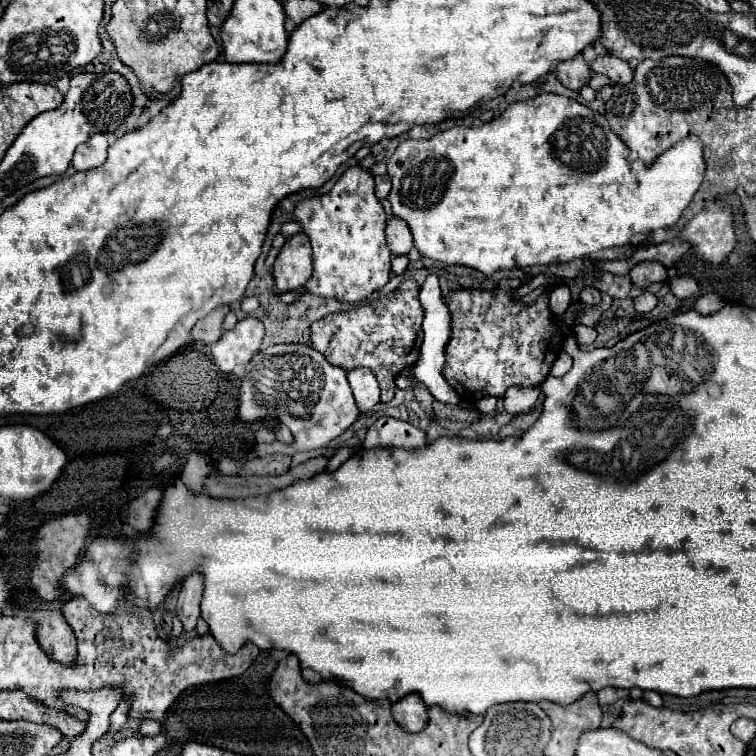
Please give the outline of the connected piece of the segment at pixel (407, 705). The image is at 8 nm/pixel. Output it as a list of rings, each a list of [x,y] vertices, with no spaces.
[[[410,695],[392,705],[394,721],[408,733],[420,733],[428,725],[426,705],[420,701],[420,695]]]

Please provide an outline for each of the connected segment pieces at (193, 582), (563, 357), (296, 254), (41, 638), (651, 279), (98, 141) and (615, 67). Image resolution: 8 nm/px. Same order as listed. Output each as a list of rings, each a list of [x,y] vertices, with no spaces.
[[[196,575],[188,577],[180,589],[176,615],[182,621],[184,631],[192,631],[200,617],[200,597],[202,597],[202,579]]]
[[[562,351],[562,353],[558,355],[558,359],[554,361],[550,375],[552,375],[552,377],[560,377],[560,375],[566,375],[566,373],[570,371],[570,367],[572,367],[572,359],[570,359],[570,355],[568,355],[568,353],[564,353],[564,351]]]
[[[300,233],[288,239],[274,263],[274,281],[280,293],[296,291],[312,277],[312,247],[310,239]]]
[[[34,611],[32,617],[38,625],[38,643],[44,653],[64,665],[76,661],[76,637],[66,619],[52,611]]]
[[[644,261],[644,263],[638,263],[638,265],[632,267],[630,279],[632,279],[632,283],[636,287],[646,289],[652,283],[664,283],[668,279],[668,275],[666,275],[666,267],[662,263],[658,263],[658,261]]]
[[[96,133],[86,143],[82,143],[72,159],[72,165],[76,171],[90,171],[100,167],[106,161],[106,135]]]
[[[604,55],[604,57],[596,57],[592,63],[592,71],[606,75],[612,83],[630,83],[634,73],[628,67],[626,61],[614,57],[614,55]]]

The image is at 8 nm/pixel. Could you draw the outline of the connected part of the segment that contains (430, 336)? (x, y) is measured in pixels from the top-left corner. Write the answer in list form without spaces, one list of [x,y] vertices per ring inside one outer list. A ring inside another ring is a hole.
[[[430,273],[426,283],[422,285],[420,289],[420,301],[422,301],[422,307],[424,307],[424,323],[422,323],[422,329],[424,329],[424,343],[422,343],[422,349],[420,349],[420,359],[414,367],[414,377],[424,383],[428,387],[428,391],[432,393],[432,397],[440,403],[446,403],[446,405],[458,405],[458,395],[456,391],[446,383],[446,379],[442,377],[442,367],[444,367],[444,347],[446,347],[446,341],[450,339],[450,313],[448,313],[448,307],[444,305],[442,301],[442,291],[438,287],[438,275],[436,273]]]

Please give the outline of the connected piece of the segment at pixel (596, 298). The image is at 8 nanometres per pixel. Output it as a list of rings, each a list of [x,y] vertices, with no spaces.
[[[584,287],[580,293],[580,301],[588,305],[598,305],[600,303],[600,291],[594,287]]]

